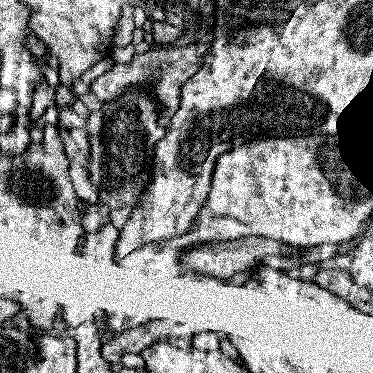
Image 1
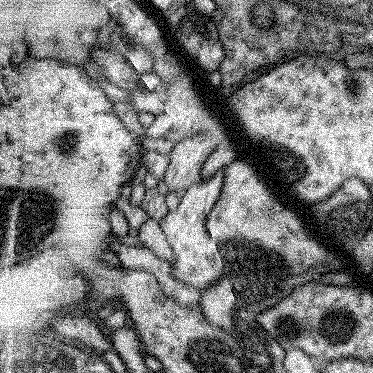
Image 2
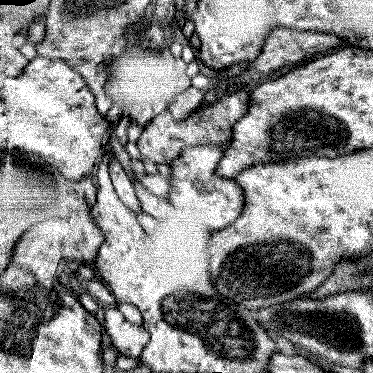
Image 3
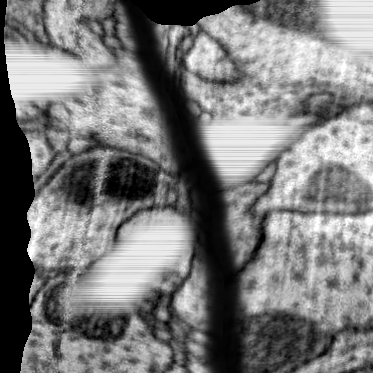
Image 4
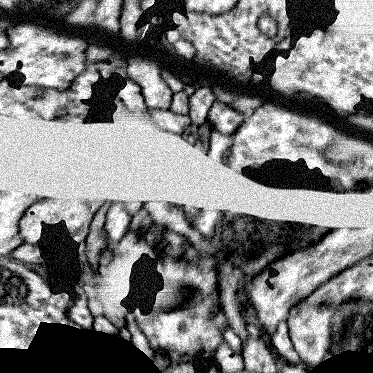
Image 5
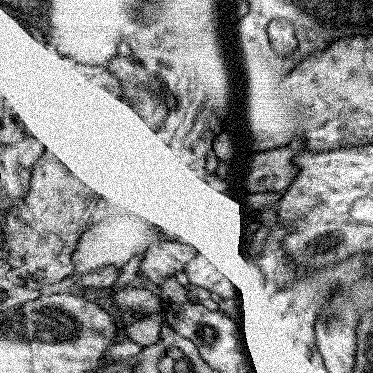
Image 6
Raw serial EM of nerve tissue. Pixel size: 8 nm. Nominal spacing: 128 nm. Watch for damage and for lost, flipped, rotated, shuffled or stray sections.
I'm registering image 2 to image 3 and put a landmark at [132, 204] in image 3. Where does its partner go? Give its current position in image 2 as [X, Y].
[153, 243]

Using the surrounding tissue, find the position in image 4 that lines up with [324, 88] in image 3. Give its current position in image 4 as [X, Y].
[347, 149]

